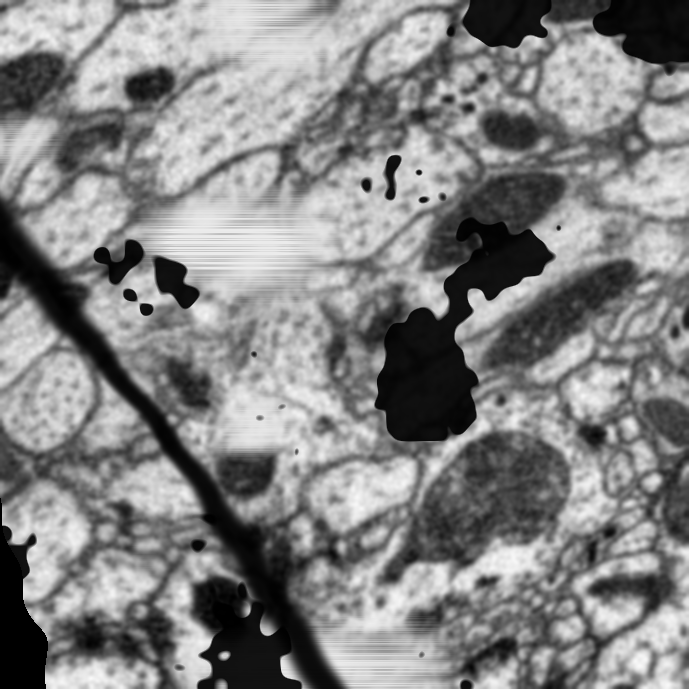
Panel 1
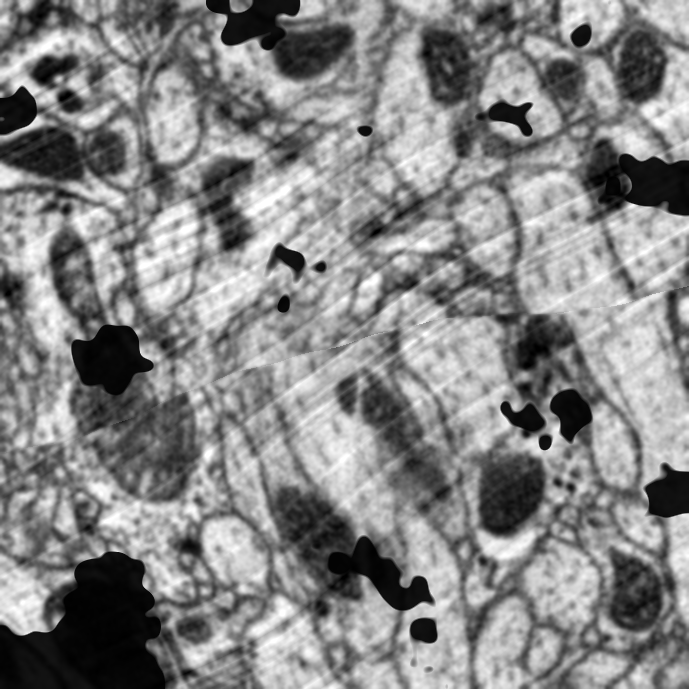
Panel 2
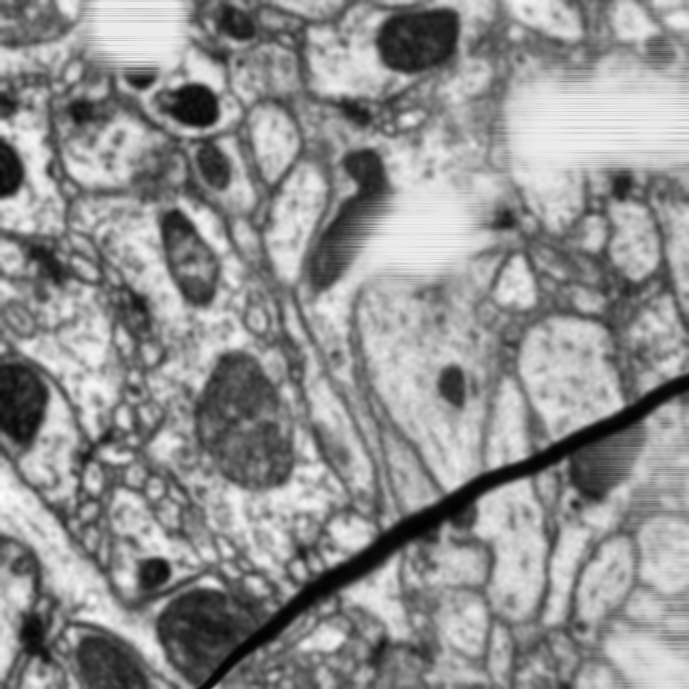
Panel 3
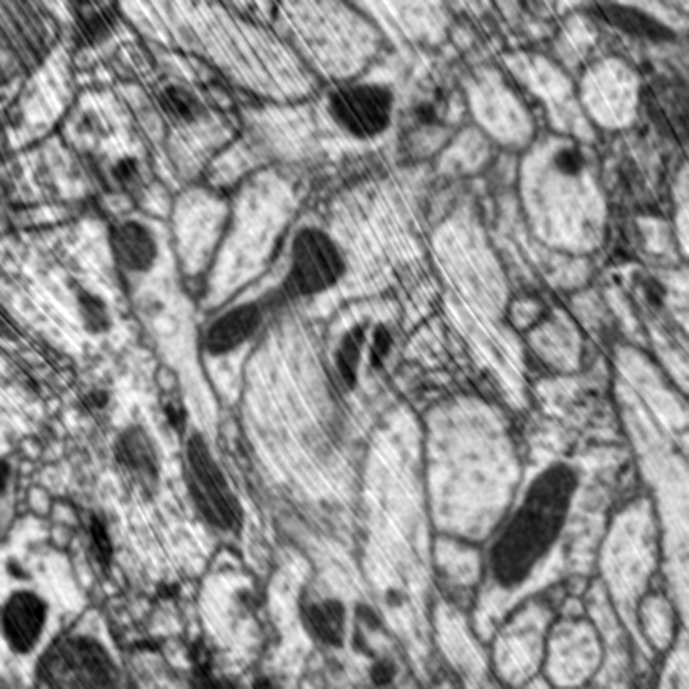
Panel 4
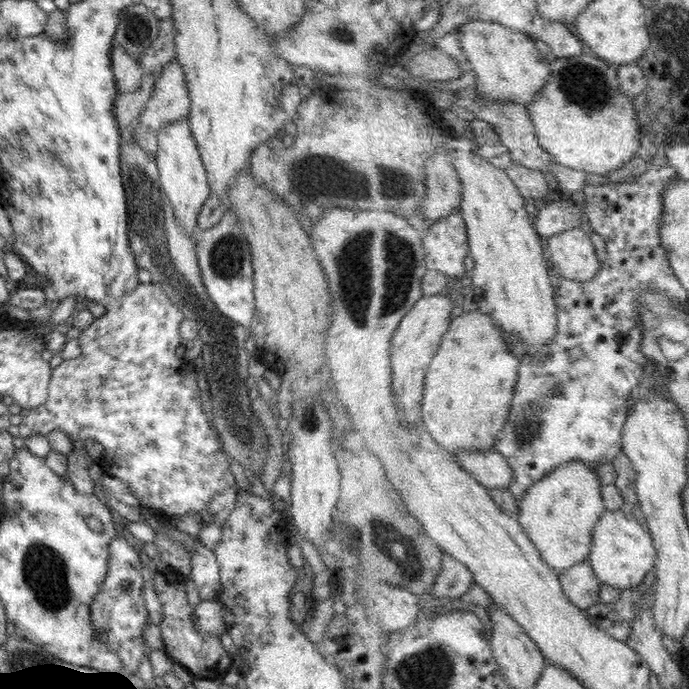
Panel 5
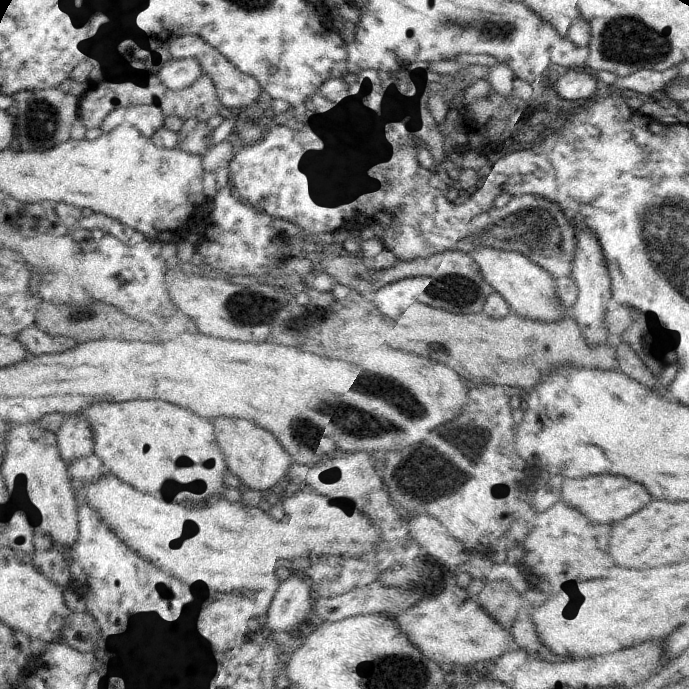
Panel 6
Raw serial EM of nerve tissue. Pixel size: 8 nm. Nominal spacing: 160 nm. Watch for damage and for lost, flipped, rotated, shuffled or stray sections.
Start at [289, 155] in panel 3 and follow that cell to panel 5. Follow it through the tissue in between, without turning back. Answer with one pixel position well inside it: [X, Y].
[182, 177]

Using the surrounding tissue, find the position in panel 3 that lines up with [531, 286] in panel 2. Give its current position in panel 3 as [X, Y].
[668, 285]

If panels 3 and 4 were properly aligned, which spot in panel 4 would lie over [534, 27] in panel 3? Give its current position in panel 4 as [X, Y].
[463, 96]

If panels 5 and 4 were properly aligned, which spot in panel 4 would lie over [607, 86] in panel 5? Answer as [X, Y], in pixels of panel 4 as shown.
[601, 175]

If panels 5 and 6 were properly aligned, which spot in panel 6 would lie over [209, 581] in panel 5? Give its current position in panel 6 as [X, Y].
[169, 143]

